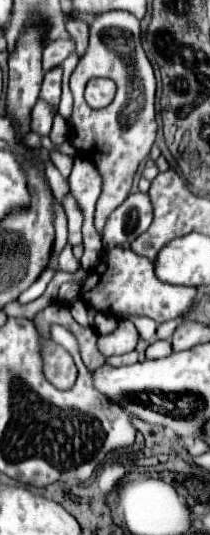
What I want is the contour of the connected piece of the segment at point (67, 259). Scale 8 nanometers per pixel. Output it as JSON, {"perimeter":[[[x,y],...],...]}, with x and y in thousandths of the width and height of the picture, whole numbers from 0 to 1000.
{"perimeter":[[[319,456],[319,464],[310,464],[310,467],[290,471],[290,479],[281,479],[281,497],[290,497],[300,508],[338,508],[338,512],[386,501],[386,493],[376,493],[376,486],[348,479],[329,456]]]}

